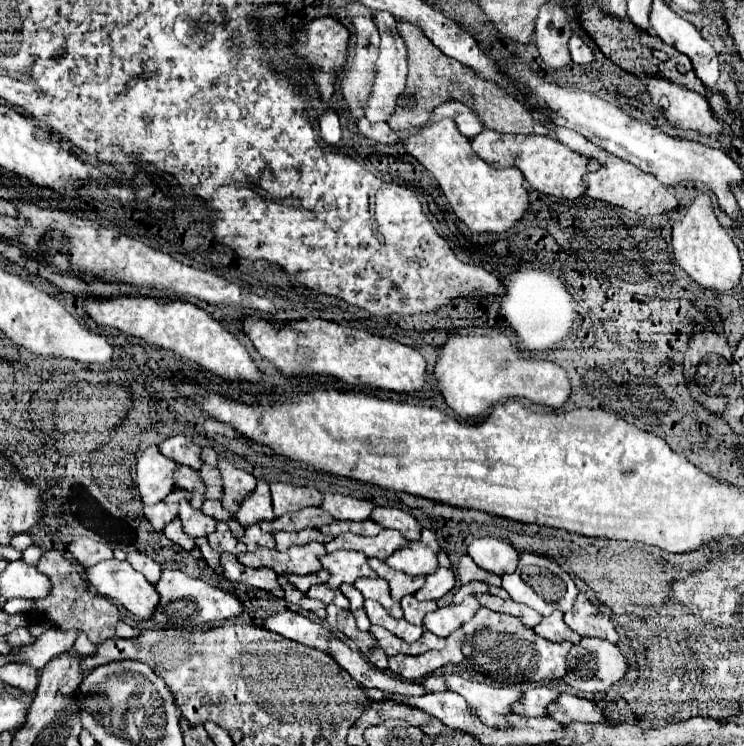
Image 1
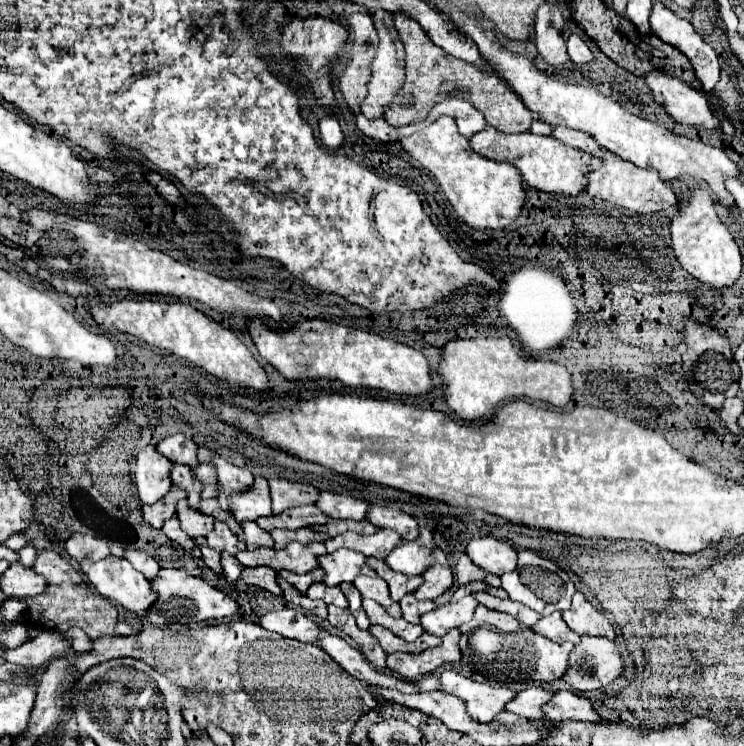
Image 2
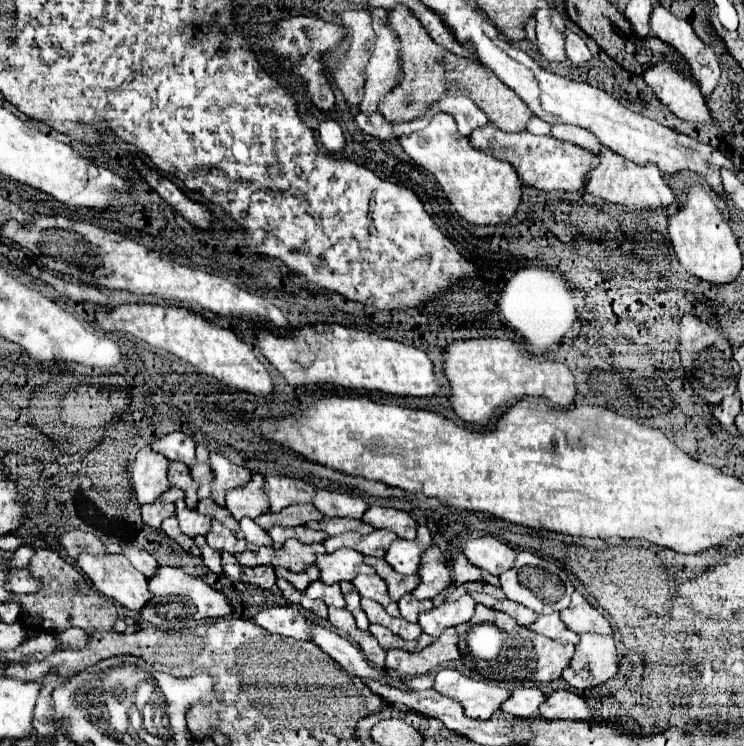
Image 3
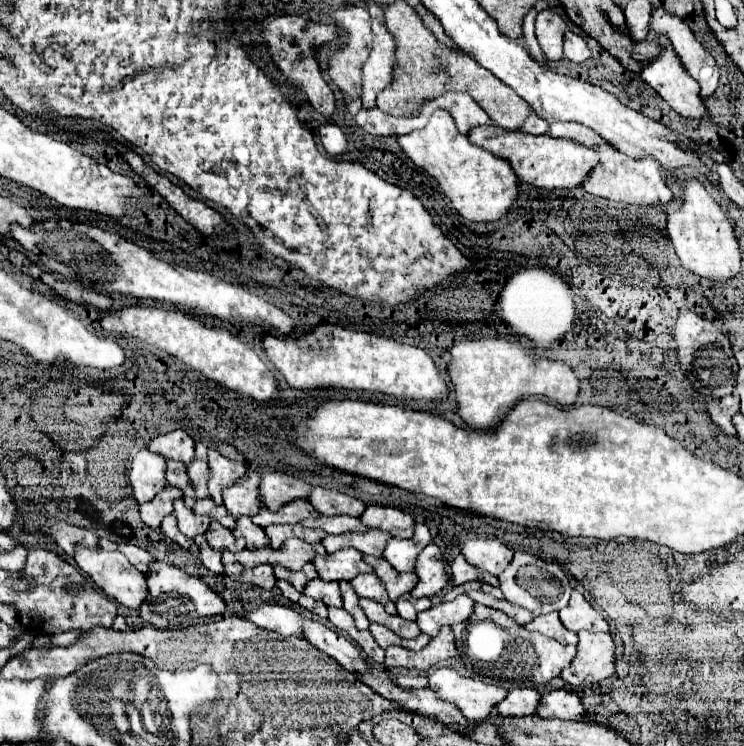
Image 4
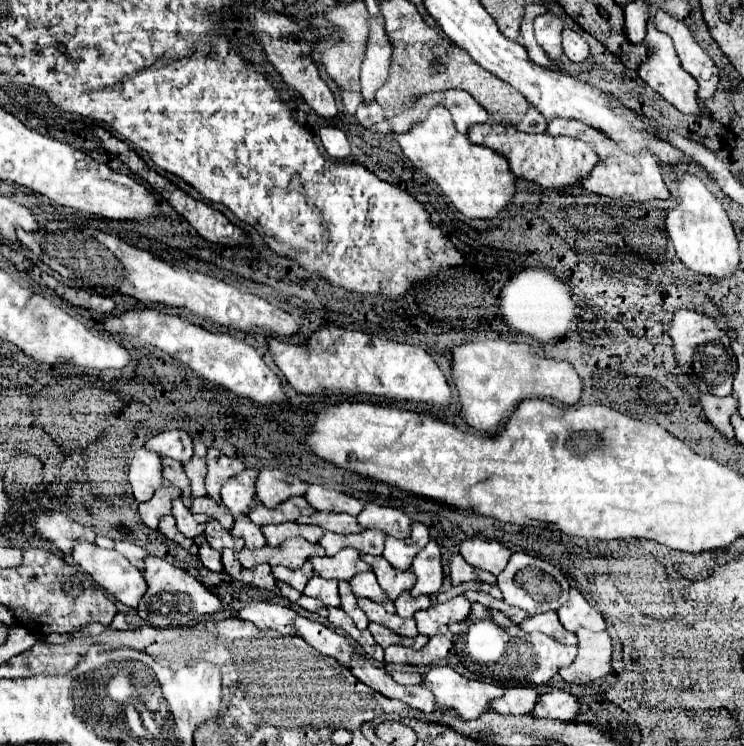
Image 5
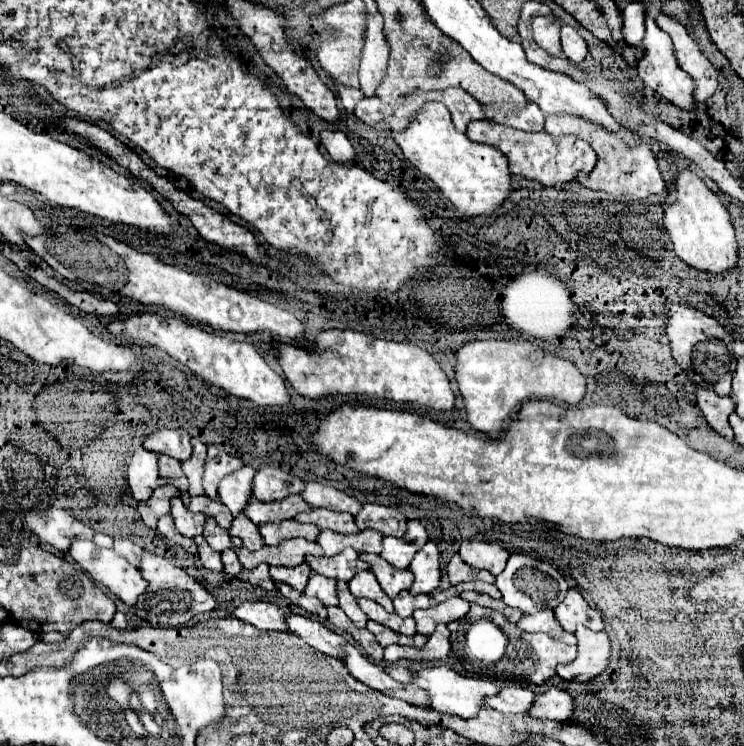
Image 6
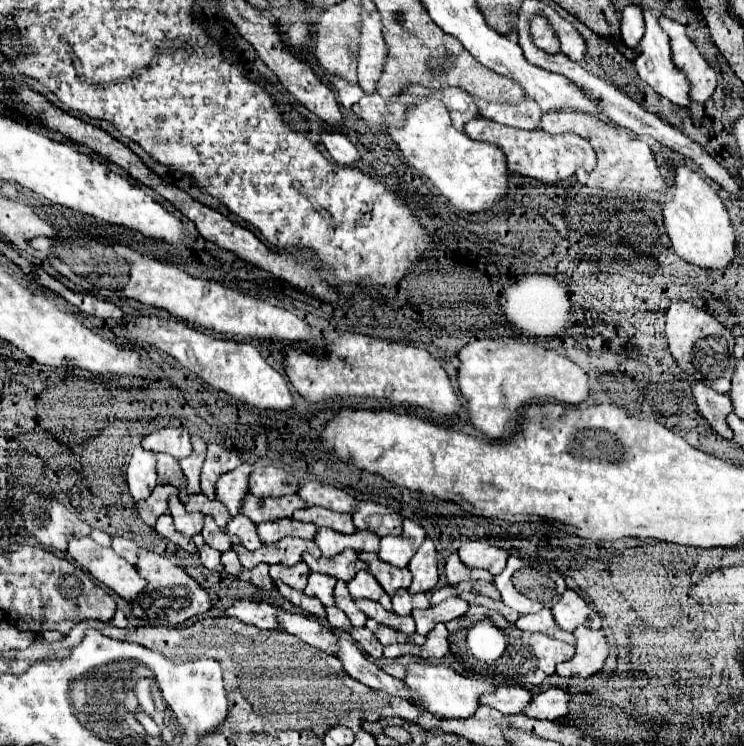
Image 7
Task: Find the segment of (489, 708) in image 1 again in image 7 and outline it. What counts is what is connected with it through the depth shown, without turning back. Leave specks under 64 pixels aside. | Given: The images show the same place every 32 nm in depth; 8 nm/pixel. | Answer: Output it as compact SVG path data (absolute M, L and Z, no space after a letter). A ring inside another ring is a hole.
M410 658L410 662L406 664L406 680L404 684L414 690L420 698L416 700L416 706L420 706L422 710L428 710L440 718L468 718L474 716L476 708L480 706L480 696L486 692L494 692L496 686L490 680L478 680L478 678L466 678L460 676L458 672L454 672L448 666L432 666L432 664L420 664L416 660Z

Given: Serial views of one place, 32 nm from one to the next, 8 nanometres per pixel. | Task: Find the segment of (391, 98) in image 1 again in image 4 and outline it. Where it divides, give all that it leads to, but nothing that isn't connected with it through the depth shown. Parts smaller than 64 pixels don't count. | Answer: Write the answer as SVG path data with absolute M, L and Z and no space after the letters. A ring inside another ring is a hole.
M370 2L368 12L372 16L374 46L370 58L362 68L362 108L376 106L376 96L386 88L388 82L392 82L392 72L396 64L394 62L396 42L384 24L384 10Z

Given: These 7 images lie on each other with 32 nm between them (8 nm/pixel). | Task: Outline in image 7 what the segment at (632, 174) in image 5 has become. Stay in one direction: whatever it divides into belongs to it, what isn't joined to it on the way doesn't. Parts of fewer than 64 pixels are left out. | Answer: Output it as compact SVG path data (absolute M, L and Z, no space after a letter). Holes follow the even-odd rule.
M580 112L544 114L540 126L544 132L550 132L550 134L574 132L592 144L592 148L598 156L598 164L592 172L584 172L584 170L576 172L576 178L580 184L590 186L590 188L600 188L618 198L638 198L638 196L646 196L648 192L664 190L664 180L660 176L660 170L656 166L650 146L646 142L642 142L638 136L634 136L630 130L606 124L606 122L598 120L596 116L584 116Z

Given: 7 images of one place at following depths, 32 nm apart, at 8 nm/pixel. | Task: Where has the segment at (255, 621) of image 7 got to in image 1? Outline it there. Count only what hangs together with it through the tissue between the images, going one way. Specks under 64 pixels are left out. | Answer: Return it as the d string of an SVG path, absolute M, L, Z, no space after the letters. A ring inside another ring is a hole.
M286 610L286 612L280 612L272 618L266 620L266 630L270 632L276 632L288 640L294 640L294 642L300 642L300 644L306 644L306 646L312 646L320 652L328 652L328 636L334 636L334 632L330 632L328 628L316 624L316 622L310 622L306 616L298 614L298 612L292 612L292 610Z

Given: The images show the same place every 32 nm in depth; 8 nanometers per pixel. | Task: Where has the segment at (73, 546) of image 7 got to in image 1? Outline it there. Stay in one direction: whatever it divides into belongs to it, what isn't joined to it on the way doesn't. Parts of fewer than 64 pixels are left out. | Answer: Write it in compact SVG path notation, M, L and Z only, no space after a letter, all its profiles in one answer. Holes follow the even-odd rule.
M112 558L98 562L96 566L86 568L86 576L98 594L122 604L134 616L142 620L154 616L156 604L160 602L156 588L126 560L120 562Z

